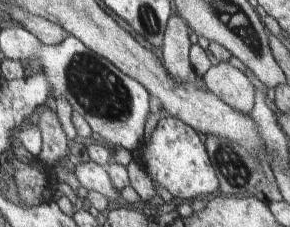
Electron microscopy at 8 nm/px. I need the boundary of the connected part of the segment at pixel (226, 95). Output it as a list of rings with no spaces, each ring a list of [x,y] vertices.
[[[229,62],[213,65],[203,76],[204,85],[230,106],[252,113],[255,106],[255,86],[249,75],[235,69]]]

